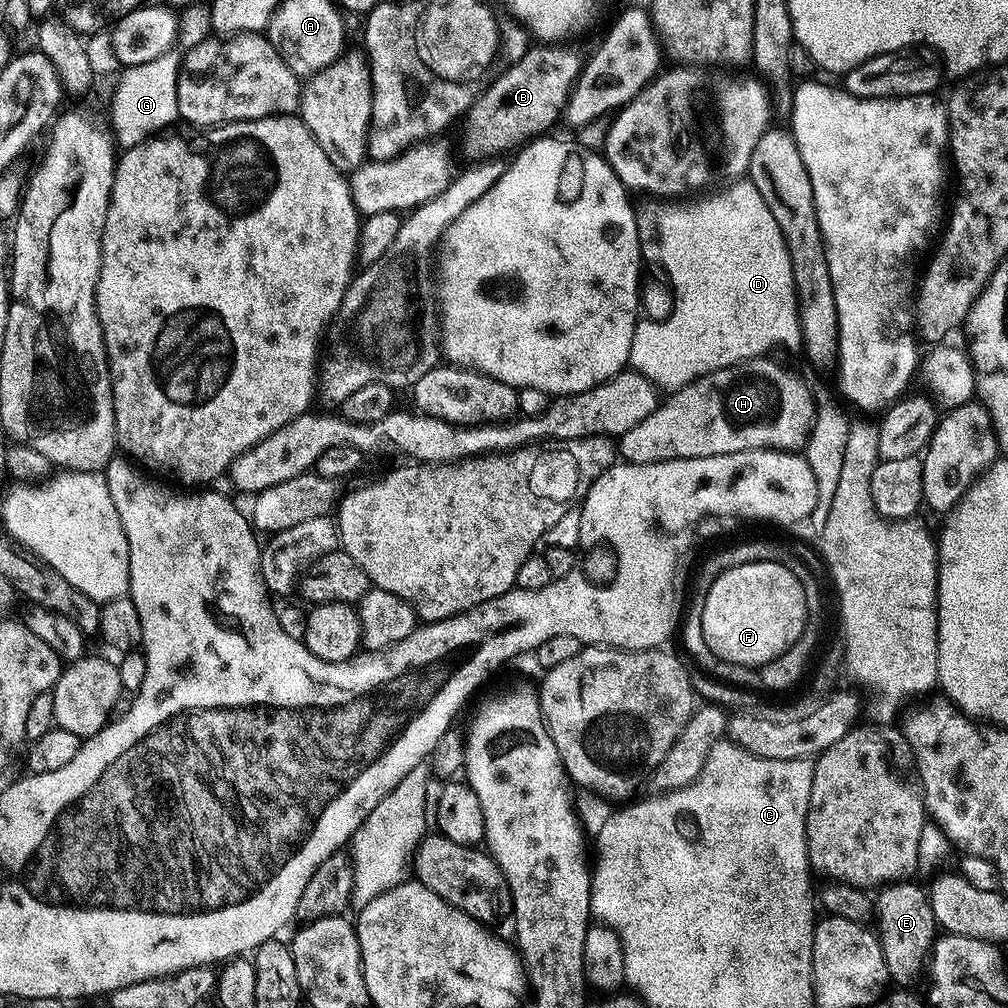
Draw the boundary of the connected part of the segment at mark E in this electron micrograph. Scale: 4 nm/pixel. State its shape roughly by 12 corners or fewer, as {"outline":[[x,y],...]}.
{"outline":[[881,887],[878,939],[891,983],[911,985],[938,936],[929,893]]}

